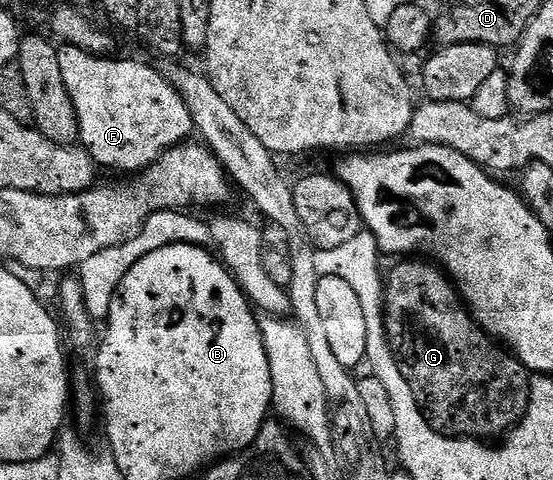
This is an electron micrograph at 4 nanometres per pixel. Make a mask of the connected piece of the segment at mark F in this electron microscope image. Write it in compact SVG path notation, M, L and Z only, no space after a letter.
M64 44L57 46L57 55L59 56L59 68L63 71L63 84L67 84L67 92L75 104L75 112L77 113L79 128L81 129L81 137L79 139L80 145L90 154L90 156L92 156L98 167L105 168L105 166L110 166L113 170L144 172L149 169L152 162L159 161L172 146L182 145L182 143L194 133L191 112L187 112L187 104L183 104L179 92L175 92L175 88L171 83L161 75L160 69L153 67L152 70L145 62L128 62L125 58L117 58L118 56L98 56L96 54L89 54L78 46L66 46Z

